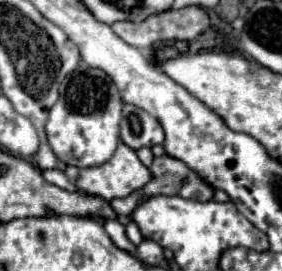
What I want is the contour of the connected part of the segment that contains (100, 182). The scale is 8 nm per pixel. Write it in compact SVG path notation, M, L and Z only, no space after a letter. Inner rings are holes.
M121 142L109 162L105 162L101 166L95 166L95 168L67 166L65 176L71 180L71 184L75 184L83 192L97 194L105 200L113 200L113 198L127 198L131 192L143 188L143 184L147 184L147 180L151 180L151 170L141 164L141 160L137 158L133 148L127 148L127 144Z

